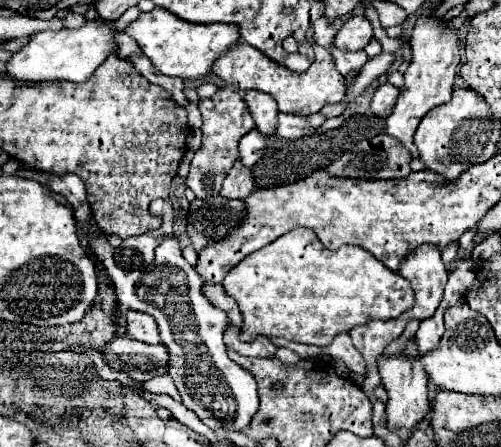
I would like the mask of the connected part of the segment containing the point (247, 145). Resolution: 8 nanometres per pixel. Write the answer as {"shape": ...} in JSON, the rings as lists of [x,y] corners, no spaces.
{"shape":[[[256,128],[250,130],[242,140],[240,140],[240,158],[244,164],[254,166],[266,150],[266,136],[262,136]]]}

